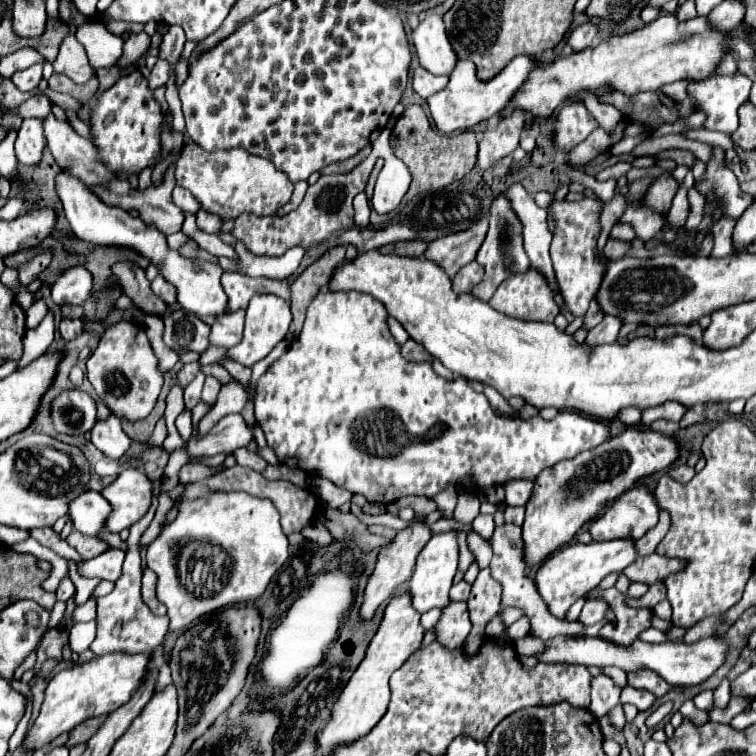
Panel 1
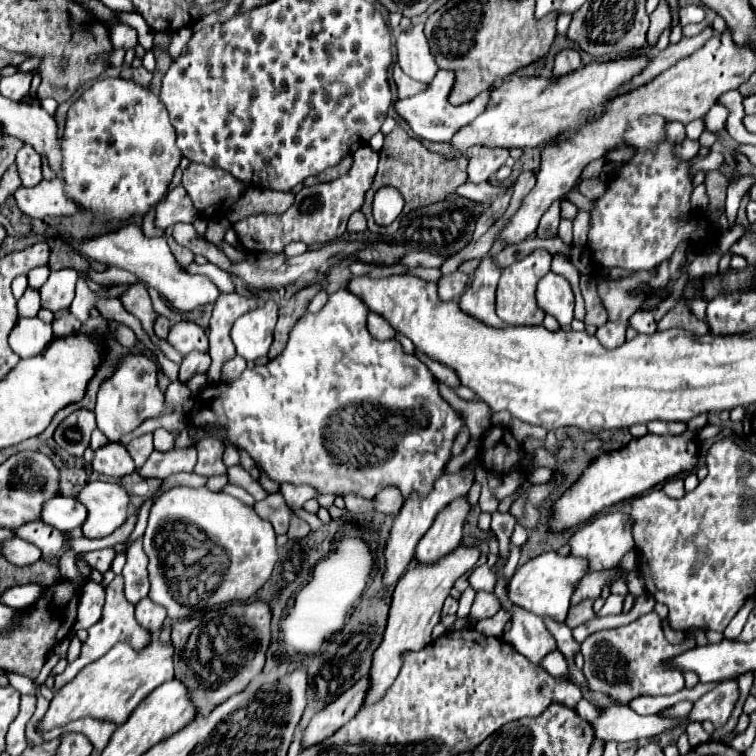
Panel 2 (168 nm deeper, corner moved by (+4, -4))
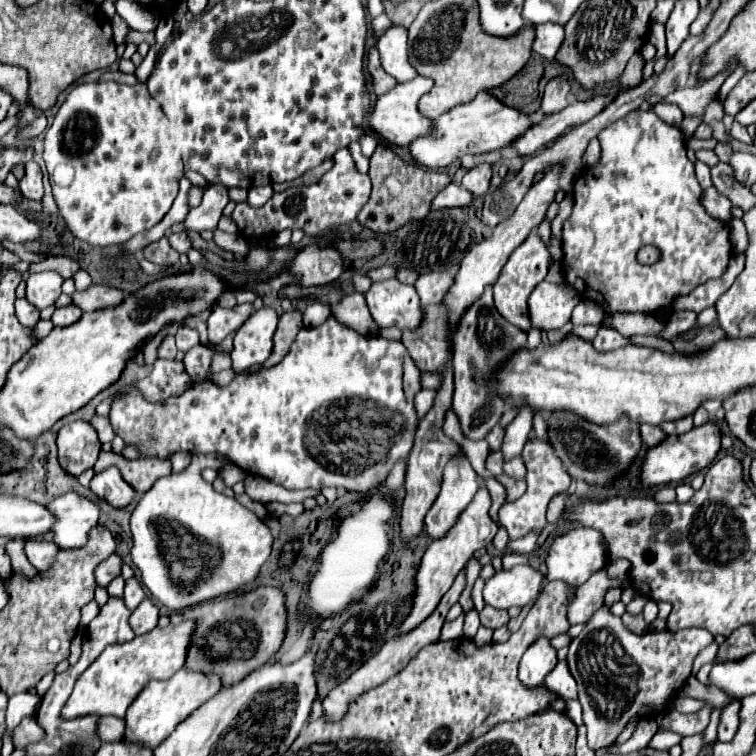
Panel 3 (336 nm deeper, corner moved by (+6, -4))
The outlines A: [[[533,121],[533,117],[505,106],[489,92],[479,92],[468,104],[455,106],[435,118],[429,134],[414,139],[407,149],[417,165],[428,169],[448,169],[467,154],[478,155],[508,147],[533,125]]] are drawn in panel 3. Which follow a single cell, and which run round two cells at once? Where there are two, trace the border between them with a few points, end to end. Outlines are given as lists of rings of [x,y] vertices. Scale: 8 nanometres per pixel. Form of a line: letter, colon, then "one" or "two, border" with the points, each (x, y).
A: one

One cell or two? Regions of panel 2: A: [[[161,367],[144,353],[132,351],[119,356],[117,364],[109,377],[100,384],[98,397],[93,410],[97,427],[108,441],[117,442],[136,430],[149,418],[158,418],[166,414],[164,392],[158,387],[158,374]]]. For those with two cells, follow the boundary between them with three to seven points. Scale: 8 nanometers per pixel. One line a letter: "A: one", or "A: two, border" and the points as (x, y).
A: one

